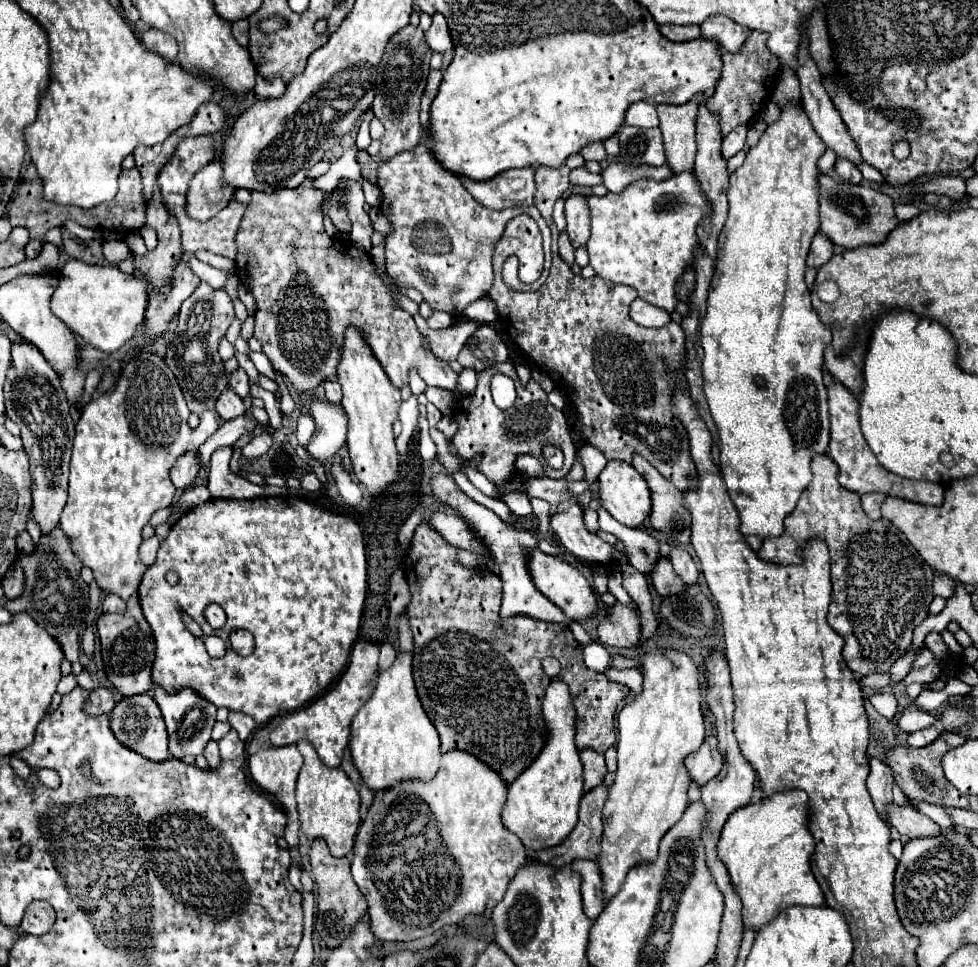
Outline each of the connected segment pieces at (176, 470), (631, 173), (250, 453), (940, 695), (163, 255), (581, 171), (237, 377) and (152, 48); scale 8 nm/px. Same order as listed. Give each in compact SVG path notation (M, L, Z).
M189 450L189 452L181 454L177 458L177 462L173 464L171 480L177 486L177 490L185 490L195 482L199 470L201 470L201 466L199 466L199 450Z
M619 162L609 164L605 170L601 170L603 176L603 186L609 192L621 192L627 184L639 180L639 178L655 178L655 180L667 180L671 178L671 168L667 168L667 164L655 168L655 166L639 166L639 168L631 168Z
M263 432L253 437L252 440L242 448L242 454L247 458L259 457L267 453L271 445L272 436L267 432Z
M923 690L915 698L915 706L921 708L921 710L927 710L931 714L935 714L947 698L949 698L949 694L945 690Z
M159 184L153 186L151 200L147 202L147 224L159 236L159 244L155 250L145 256L133 256L133 264L141 276L149 280L153 288L161 288L161 284L171 280L171 272L175 264L181 260L181 230L177 218L173 218L165 206Z
M585 166L571 170L569 175L570 183L580 186L597 185L597 174L589 172Z
M237 368L237 372L229 374L229 384L227 384L239 398L249 396L249 378L243 368Z
M151 28L151 30L143 32L141 38L143 38L143 44L145 44L145 48L149 52L155 52L155 54L163 56L169 62L175 60L175 56L177 56L177 42L169 34L157 32L157 30Z

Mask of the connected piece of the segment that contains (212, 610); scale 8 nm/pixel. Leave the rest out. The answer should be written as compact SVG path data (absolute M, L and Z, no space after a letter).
M209 604L207 606L207 610L205 610L205 618L207 618L207 622L217 630L217 628L223 628L225 626L225 612L223 612L223 608L219 606L219 604Z

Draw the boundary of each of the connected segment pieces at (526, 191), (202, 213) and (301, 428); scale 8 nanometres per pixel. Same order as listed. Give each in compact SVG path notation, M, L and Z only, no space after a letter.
M521 168L521 170L505 170L499 176L487 182L475 182L469 178L461 178L463 186L471 192L471 196L491 208L491 210L505 210L511 206L531 206L535 194L535 170Z
M213 162L199 170L189 182L185 212L193 220L209 220L217 216L231 200L229 188L221 188L221 162Z
M301 416L299 418L299 426L297 426L297 438L299 438L299 444L305 446L307 440L313 436L315 432L315 424L313 424L313 418L311 416Z

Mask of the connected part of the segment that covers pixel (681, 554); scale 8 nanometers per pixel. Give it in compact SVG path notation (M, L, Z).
M673 546L669 560L671 560L671 564L673 564L675 574L677 574L685 584L695 584L695 582L697 582L697 578L699 578L699 568L697 568L697 564L693 562L693 556L691 556L685 548Z

